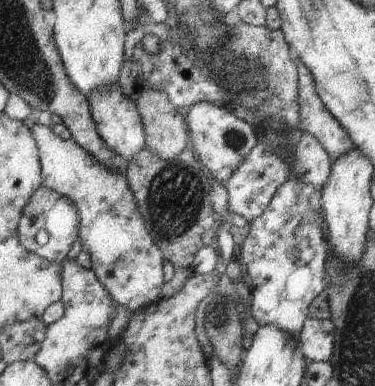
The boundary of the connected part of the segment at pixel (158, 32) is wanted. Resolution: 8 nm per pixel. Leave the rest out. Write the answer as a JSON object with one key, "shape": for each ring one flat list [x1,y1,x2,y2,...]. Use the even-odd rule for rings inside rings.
{"shape":[[150,20,135,30,128,29,124,70,119,86,125,93,133,94,135,99,138,94,150,89,165,91,169,95,169,101,182,112,197,103,211,102,226,108,239,106,250,109,256,113,257,119,268,117,291,129,299,128,299,67,283,31,269,29,267,26,251,26,243,20,236,25,225,25,225,31,227,37,223,39,221,47,211,53,211,59,205,59,201,53,191,51,184,37,185,30,181,26,175,29,171,25],[172,31,180,37,170,39],[147,35,161,39,161,51,157,55,151,55,143,48,143,39]]}

